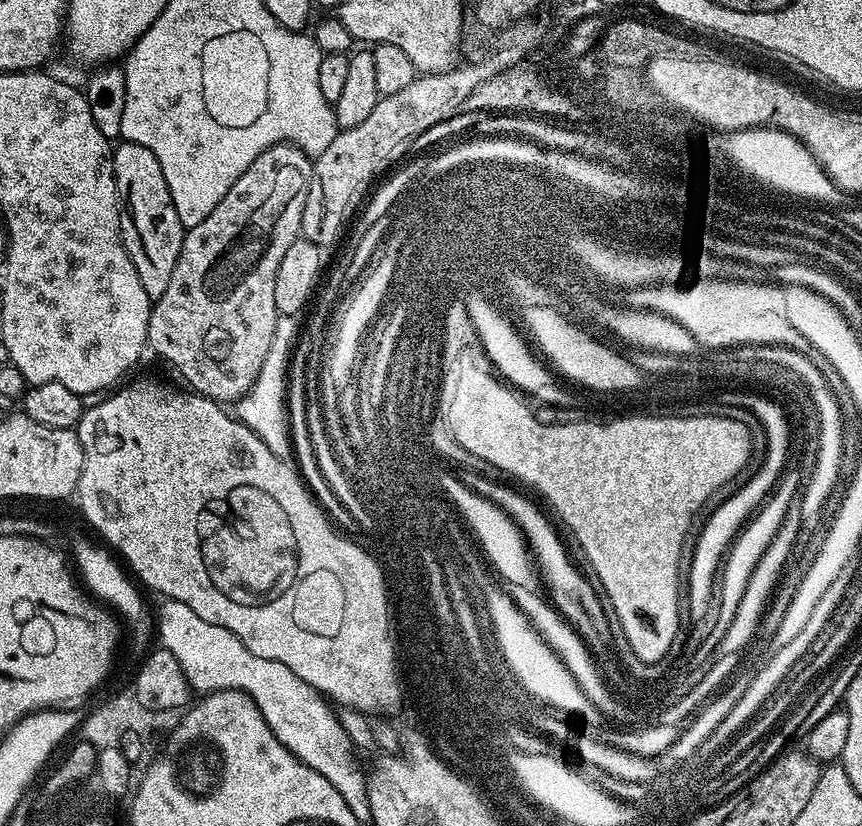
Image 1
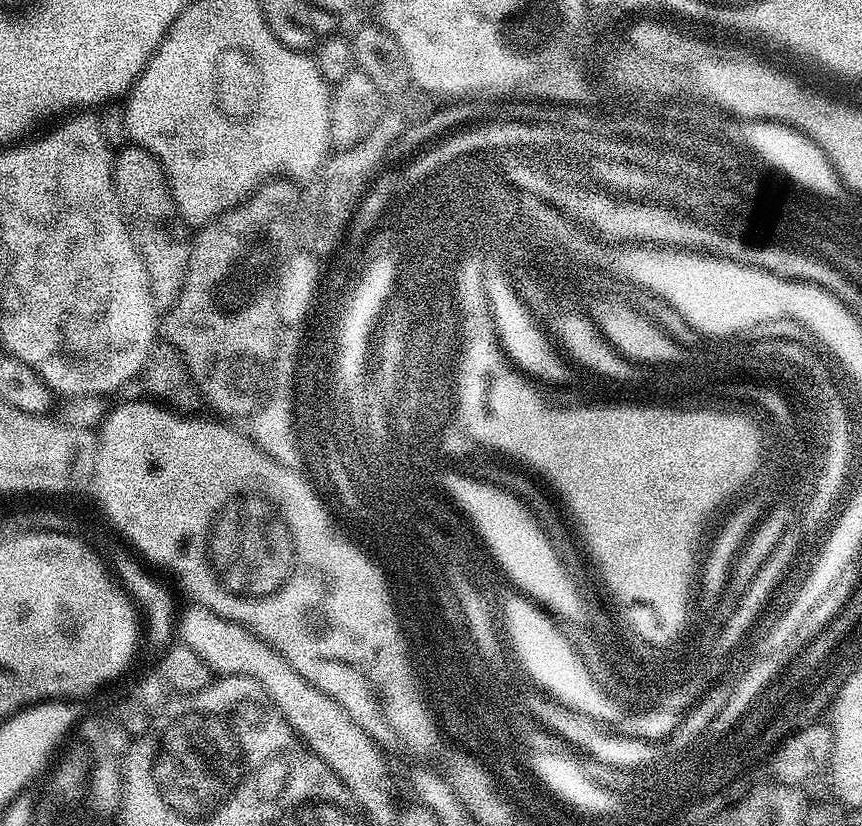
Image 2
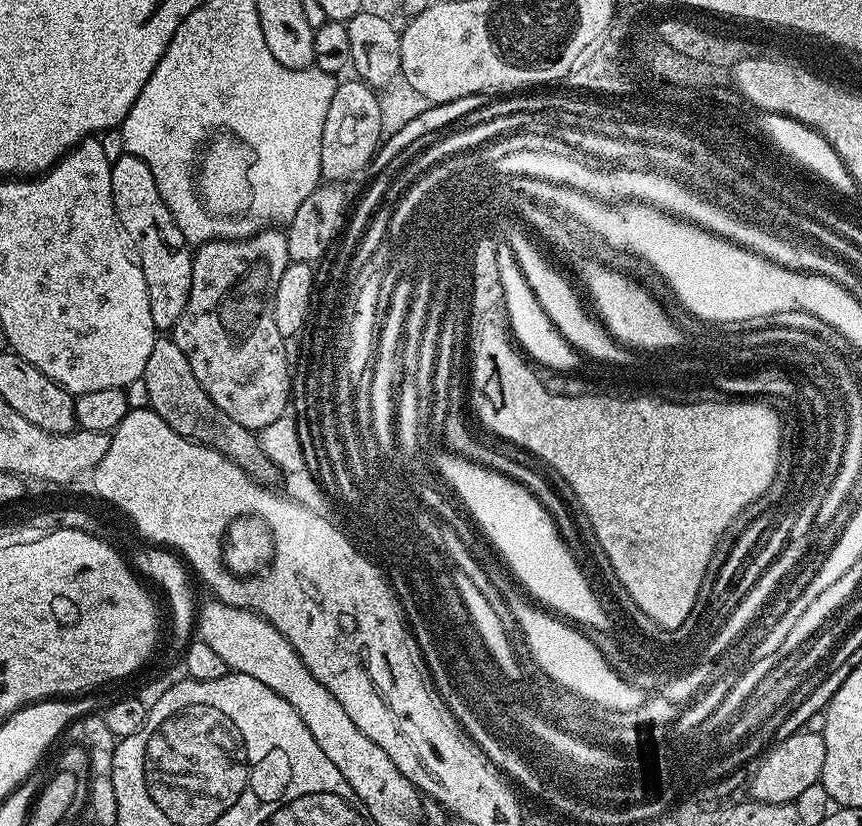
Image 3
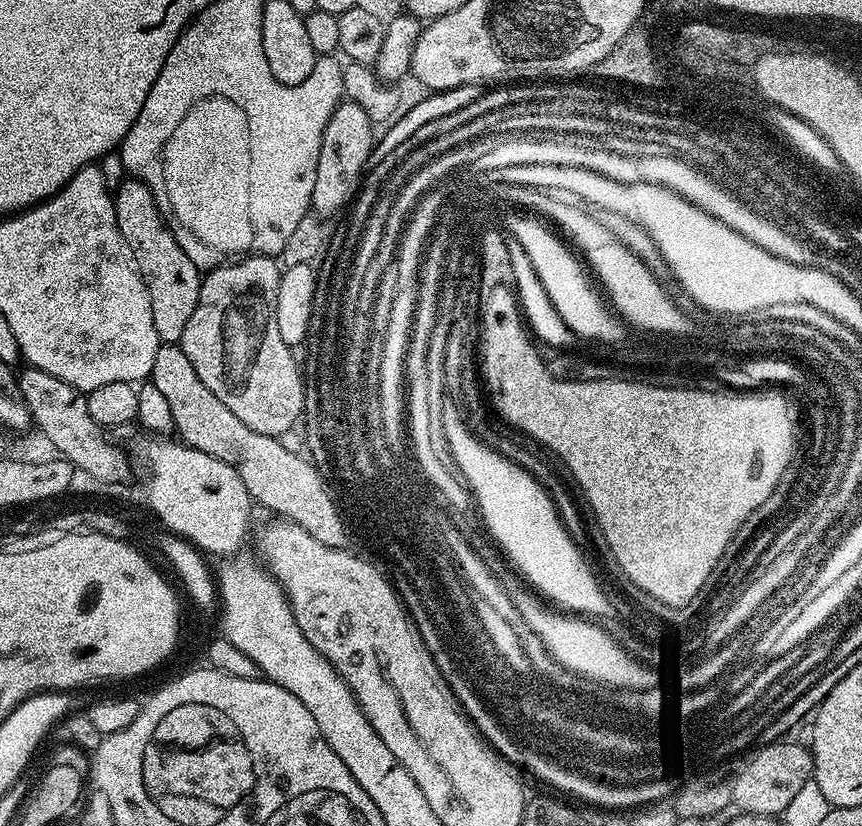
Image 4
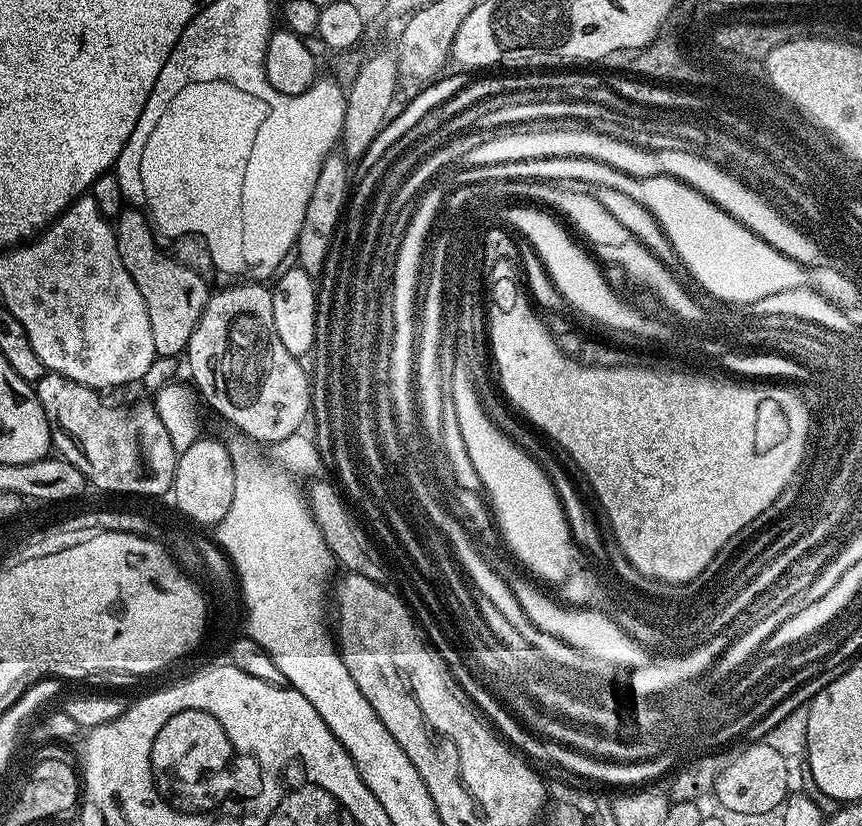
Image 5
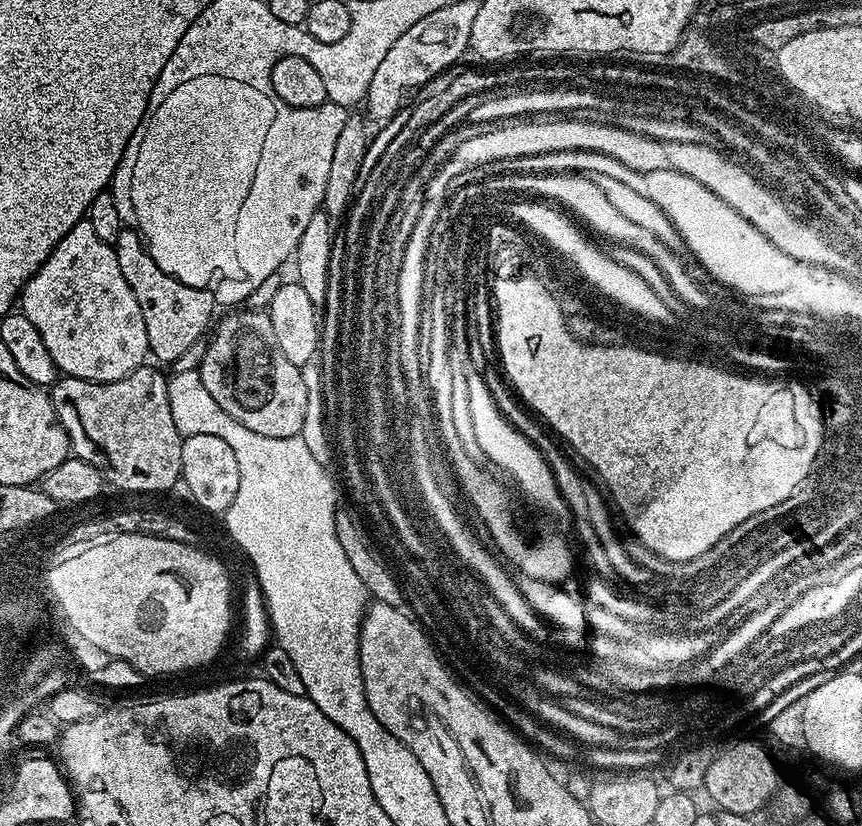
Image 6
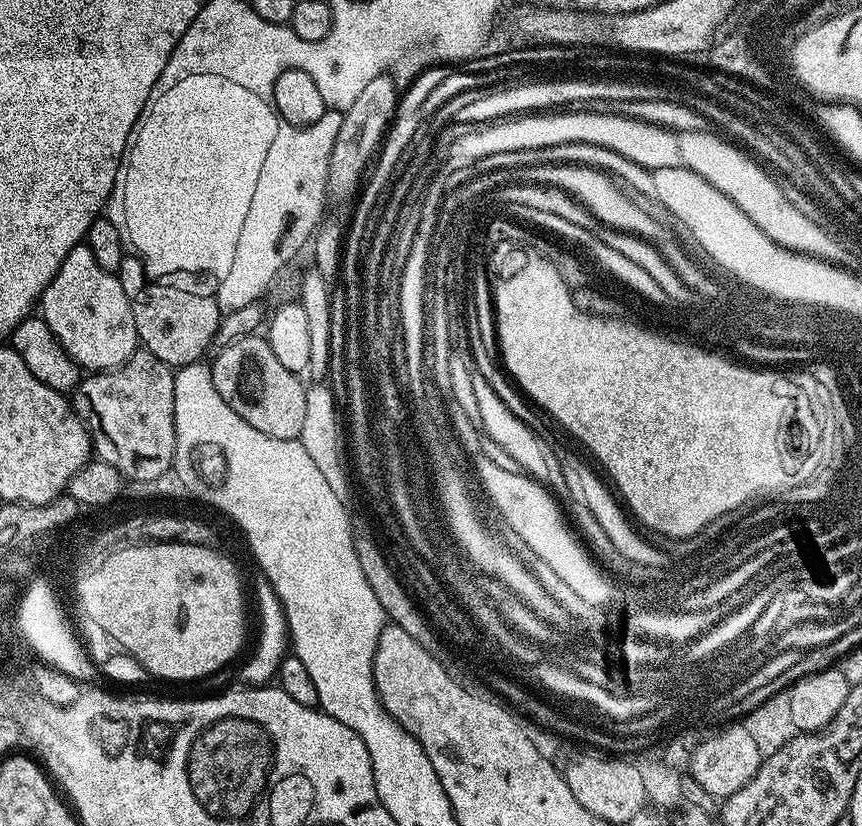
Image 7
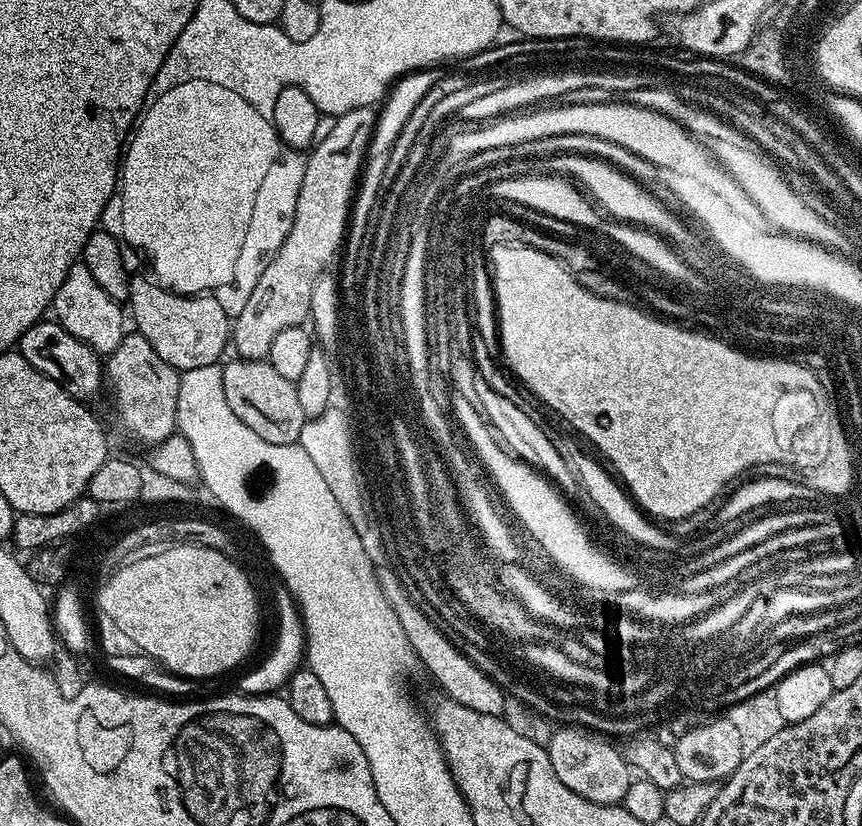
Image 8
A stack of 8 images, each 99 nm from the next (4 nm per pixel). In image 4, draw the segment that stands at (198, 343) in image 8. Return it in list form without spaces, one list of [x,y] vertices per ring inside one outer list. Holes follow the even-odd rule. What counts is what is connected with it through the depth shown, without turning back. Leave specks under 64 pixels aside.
[[[135,178],[125,179],[124,183],[115,189],[114,199],[116,201],[118,230],[122,230],[122,238],[129,250],[132,251],[132,262],[135,264],[140,277],[144,279],[144,285],[150,294],[150,310],[154,310],[154,330],[158,330],[158,338],[161,342],[177,343],[186,330],[186,322],[190,322],[190,314],[194,314],[194,310],[198,306],[202,272],[196,268],[194,262],[186,256],[175,240],[174,234],[160,214],[154,194],[143,181]]]

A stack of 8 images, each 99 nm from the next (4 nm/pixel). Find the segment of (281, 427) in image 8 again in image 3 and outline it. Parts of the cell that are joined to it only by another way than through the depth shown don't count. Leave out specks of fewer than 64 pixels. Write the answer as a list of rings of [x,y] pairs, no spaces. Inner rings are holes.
[[[263,230],[254,236],[240,240],[206,241],[205,244],[199,245],[195,249],[192,258],[192,285],[190,286],[190,298],[186,302],[186,310],[182,310],[182,318],[178,318],[176,325],[170,329],[170,339],[176,343],[178,350],[182,350],[182,354],[186,354],[186,362],[190,362],[190,370],[194,370],[194,378],[198,378],[202,390],[206,390],[206,394],[210,394],[214,406],[218,406],[218,410],[230,414],[230,418],[234,418],[234,422],[246,426],[249,430],[259,430],[270,426],[270,422],[274,422],[289,411],[288,395],[291,394],[292,388],[294,389],[294,380],[290,375],[290,366],[288,370],[288,352],[284,349],[286,338],[278,330],[278,322],[274,322],[274,294],[278,290],[278,282],[289,263],[288,237],[280,230]]]

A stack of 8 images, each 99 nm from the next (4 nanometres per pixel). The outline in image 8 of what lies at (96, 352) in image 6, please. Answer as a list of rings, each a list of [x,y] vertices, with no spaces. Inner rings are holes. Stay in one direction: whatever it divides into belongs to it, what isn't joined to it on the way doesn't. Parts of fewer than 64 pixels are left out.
[[[77,262],[66,274],[62,286],[58,286],[58,294],[52,299],[51,311],[56,323],[74,334],[74,338],[86,342],[86,346],[98,353],[107,354],[116,349],[118,342],[122,342],[126,335],[126,312],[120,308],[123,308],[121,301],[110,298],[102,286],[94,282],[94,274],[90,274],[82,262]]]

